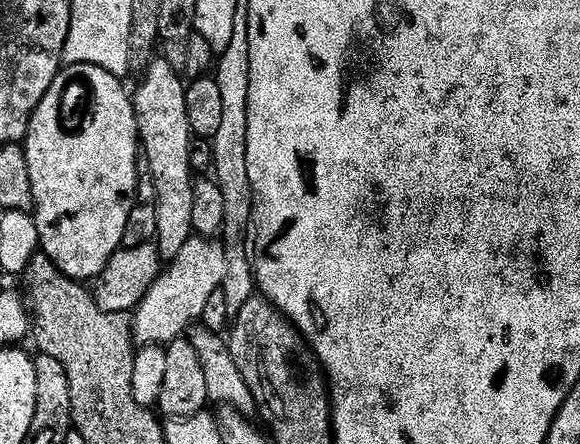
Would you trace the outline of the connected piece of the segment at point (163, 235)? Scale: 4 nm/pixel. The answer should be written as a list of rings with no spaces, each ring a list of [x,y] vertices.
[[[162,56],[156,57],[147,68],[143,83],[133,90],[135,119],[139,125],[141,150],[155,181],[153,205],[157,212],[157,232],[154,241],[161,257],[170,260],[193,237],[193,188],[196,183],[196,179],[191,178],[193,135],[189,128],[189,116],[185,112],[187,87],[180,71],[170,66]]]

